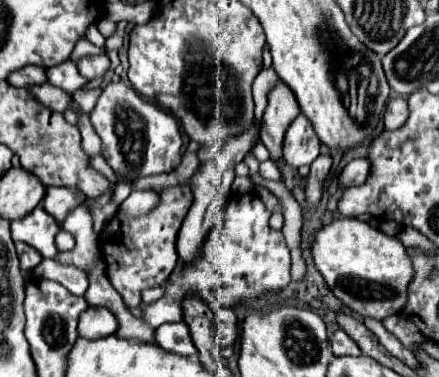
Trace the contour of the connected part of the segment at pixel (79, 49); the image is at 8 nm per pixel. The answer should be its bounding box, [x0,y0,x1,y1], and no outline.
[70,38,104,64]

